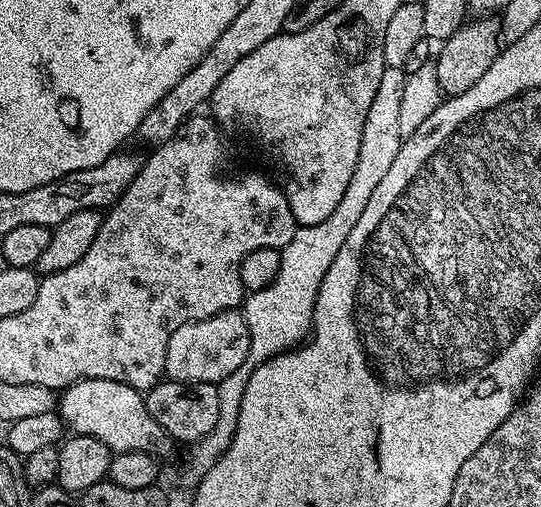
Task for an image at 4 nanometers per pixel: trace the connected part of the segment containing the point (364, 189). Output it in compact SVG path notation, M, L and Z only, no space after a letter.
M387 68L384 75L380 75L380 87L376 90L376 95L372 99L372 107L368 107L368 119L364 119L364 135L360 135L360 159L356 159L356 171L352 171L352 183L348 183L343 197L340 199L338 206L332 210L332 215L324 219L321 223L312 223L311 225L298 225L295 228L292 239L280 250L282 257L278 261L278 270L274 273L274 278L267 283L263 289L258 289L254 294L245 298L240 312L242 318L248 323L250 332L250 342L248 343L248 355L232 375L228 375L222 381L217 382L218 394L220 395L220 416L216 419L216 427L204 435L204 439L193 442L189 446L190 458L186 461L186 466L182 469L182 481L189 487L197 486L198 481L208 472L213 465L228 451L228 443L232 443L232 435L236 431L236 419L240 411L240 399L244 395L244 387L256 371L270 357L276 356L277 353L285 353L287 349L295 348L309 338L314 328L314 308L316 307L316 295L322 285L324 275L328 275L328 267L336 259L340 247L344 247L344 239L352 235L352 227L356 227L356 222L360 219L364 207L368 207L368 199L372 199L372 191L376 191L376 183L381 183L386 172L392 168L392 159L400 151L404 138L400 135L400 122L397 118L400 116L400 102L404 100L404 83L407 75L400 69Z

